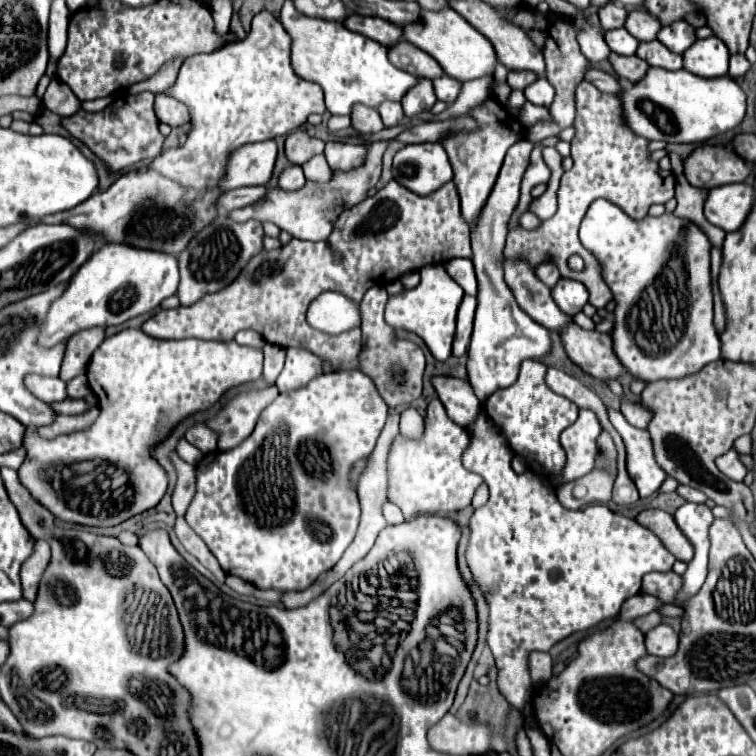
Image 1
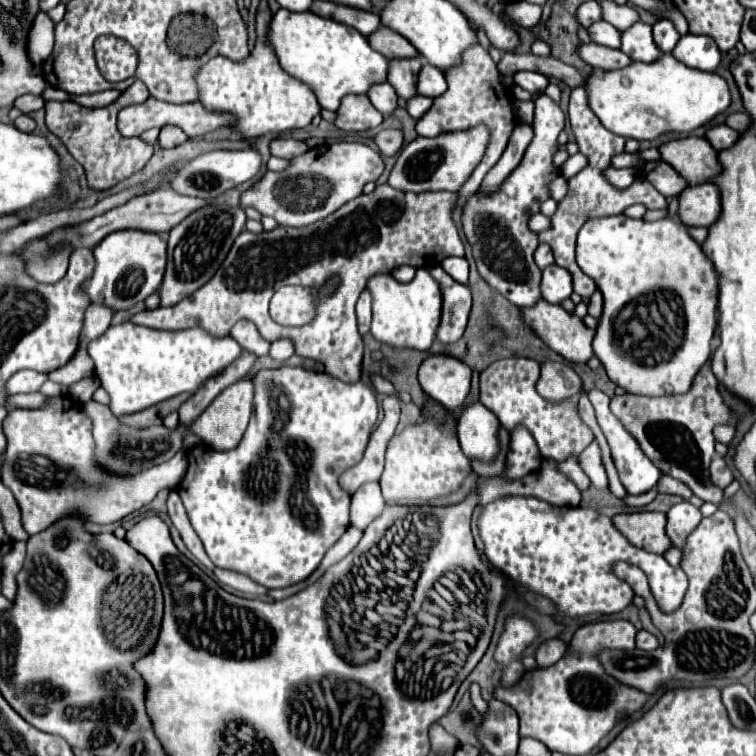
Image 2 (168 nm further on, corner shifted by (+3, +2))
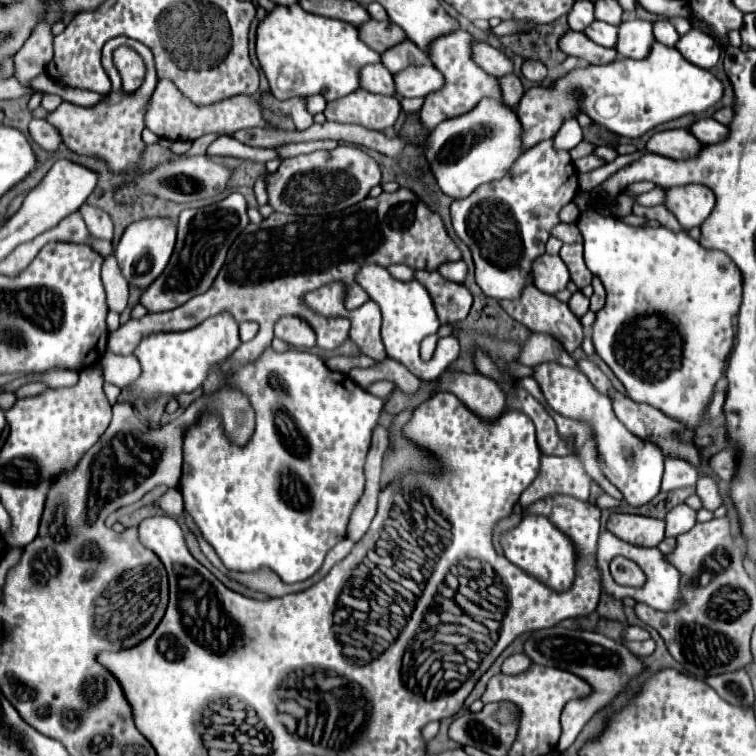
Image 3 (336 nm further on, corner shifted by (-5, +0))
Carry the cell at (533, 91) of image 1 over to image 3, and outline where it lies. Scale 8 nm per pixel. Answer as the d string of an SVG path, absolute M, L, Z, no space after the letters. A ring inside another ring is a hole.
M525 62L521 70L523 70L523 76L535 84L541 84L547 78L547 68L539 62Z

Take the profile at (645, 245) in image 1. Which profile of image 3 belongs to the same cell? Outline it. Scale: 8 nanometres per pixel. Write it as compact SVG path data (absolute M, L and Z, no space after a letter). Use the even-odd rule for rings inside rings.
M587 210L579 216L577 220L577 228L583 234L583 244L585 244L585 264L587 268L601 278L605 290L607 290L607 302L605 308L597 312L597 320L593 324L593 344L597 354L603 358L603 362L613 370L613 374L621 380L621 384L627 390L627 396L635 402L647 402L653 408L659 408L661 412L667 412L667 416L675 416L675 420L683 420L683 424L691 424L691 428L701 426L703 422L703 414L709 406L713 388L717 384L717 380L723 376L723 366L725 360L729 356L729 350L733 346L733 316L739 310L741 304L741 272L735 266L735 262L719 252L719 250L707 250L703 248L697 240L693 240L685 230L669 230L665 226L629 226L623 220L615 218L615 216L601 216L599 212Z

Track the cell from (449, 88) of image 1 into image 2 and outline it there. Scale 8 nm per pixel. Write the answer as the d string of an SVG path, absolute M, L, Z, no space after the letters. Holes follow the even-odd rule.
M425 64L425 66L421 68L421 72L419 72L417 94L421 94L421 96L429 96L429 98L435 98L435 96L441 96L445 90L447 90L445 74L443 74L439 68Z

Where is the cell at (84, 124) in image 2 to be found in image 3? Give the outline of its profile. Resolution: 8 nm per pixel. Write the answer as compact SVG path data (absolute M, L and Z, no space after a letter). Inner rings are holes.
M119 36L119 38L113 38L109 40L105 46L103 46L103 68L107 70L113 70L109 74L111 82L113 82L113 94L109 94L103 102L99 102L97 106L93 108L81 108L81 106L75 106L71 102L63 102L55 112L51 112L47 116L47 120L59 130L61 138L63 138L63 144L81 154L81 156L93 156L93 158L99 158L107 164L109 172L111 174L133 174L137 172L139 168L139 160L145 152L145 142L141 140L141 130L145 128L143 124L143 112L147 108L147 102L157 86L157 74L155 74L155 66L153 66L153 54L151 50L137 42L137 40L129 40L125 36ZM119 46L129 46L133 48L145 62L145 68L147 68L147 74L145 74L145 80L141 84L139 90L131 92L131 94L125 94L125 92L119 92L121 88L121 76L119 76L119 70L115 68L113 64L113 50L119 48Z

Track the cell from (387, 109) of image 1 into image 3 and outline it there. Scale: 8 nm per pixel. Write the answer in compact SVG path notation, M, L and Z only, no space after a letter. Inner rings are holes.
M371 64L367 68L363 68L363 84L361 88L373 92L373 94L381 94L381 96L395 96L395 80L391 76L391 72L387 72L387 68L383 68L383 64Z

